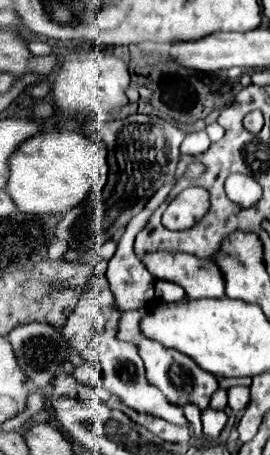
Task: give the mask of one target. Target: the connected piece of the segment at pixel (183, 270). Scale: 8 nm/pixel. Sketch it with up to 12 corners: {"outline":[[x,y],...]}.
{"outline":[[186,253],[142,261],[156,279],[184,287],[190,299],[224,297],[214,261]]}

